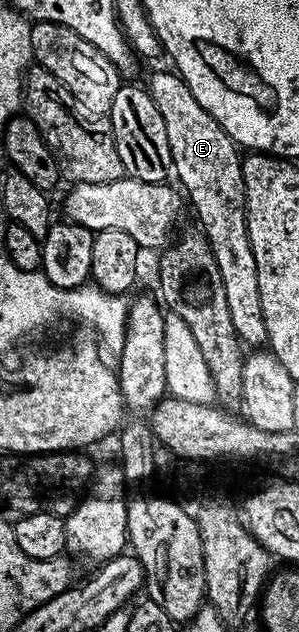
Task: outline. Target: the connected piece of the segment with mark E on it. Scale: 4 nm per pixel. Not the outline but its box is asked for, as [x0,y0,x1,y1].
[147,70,269,348]

